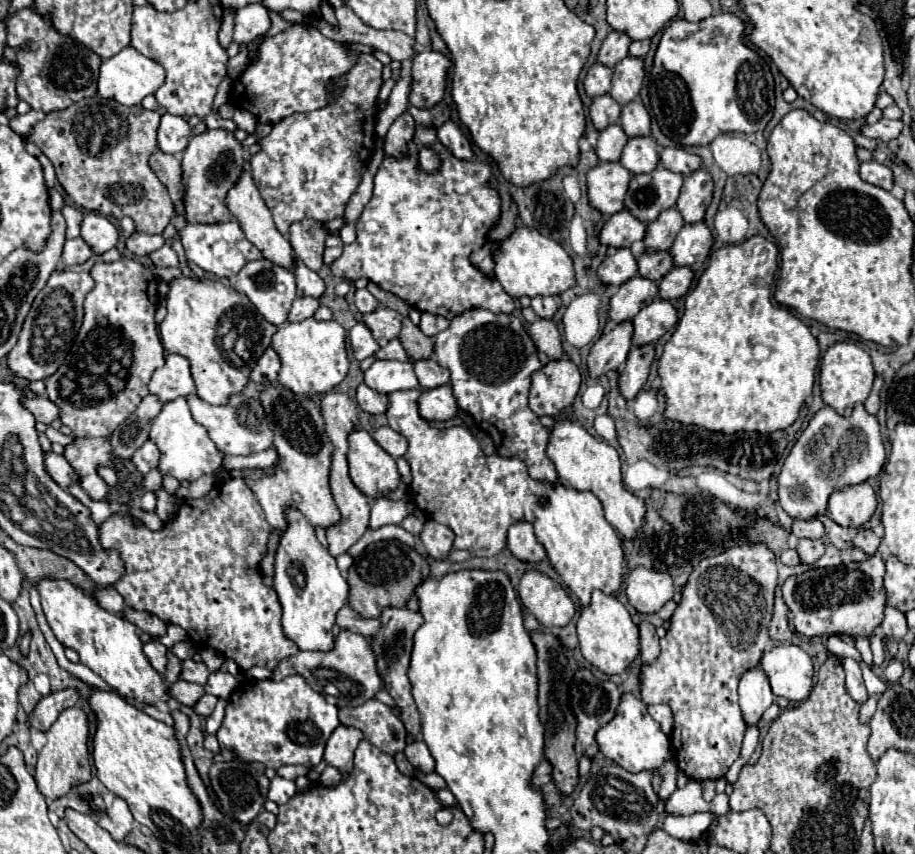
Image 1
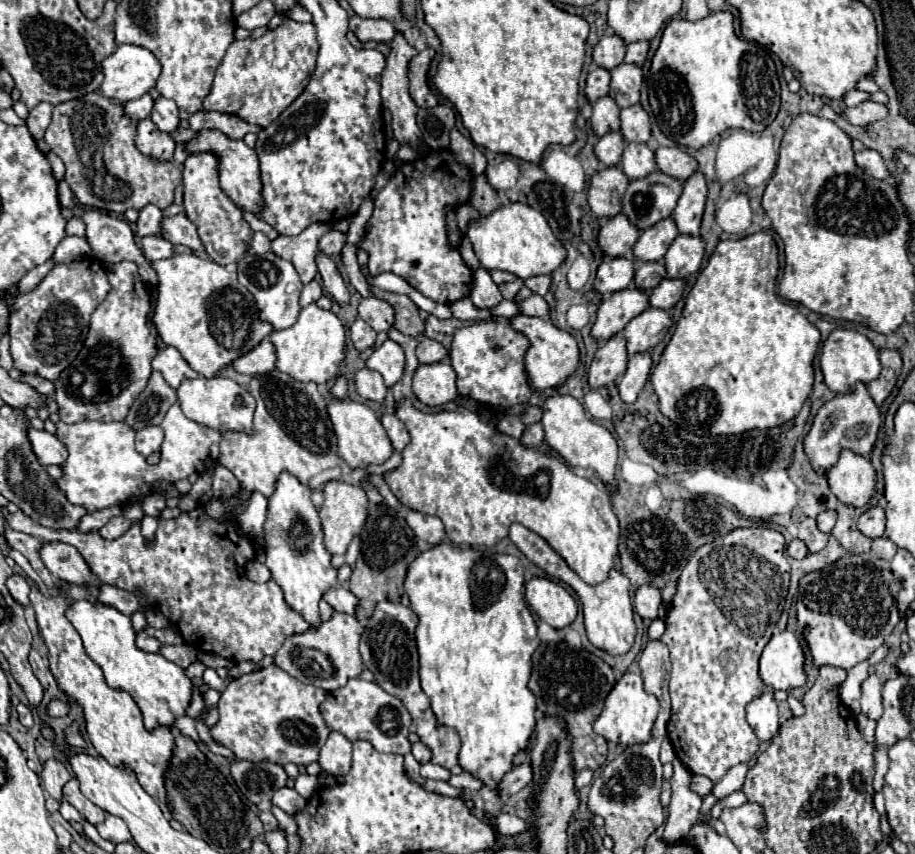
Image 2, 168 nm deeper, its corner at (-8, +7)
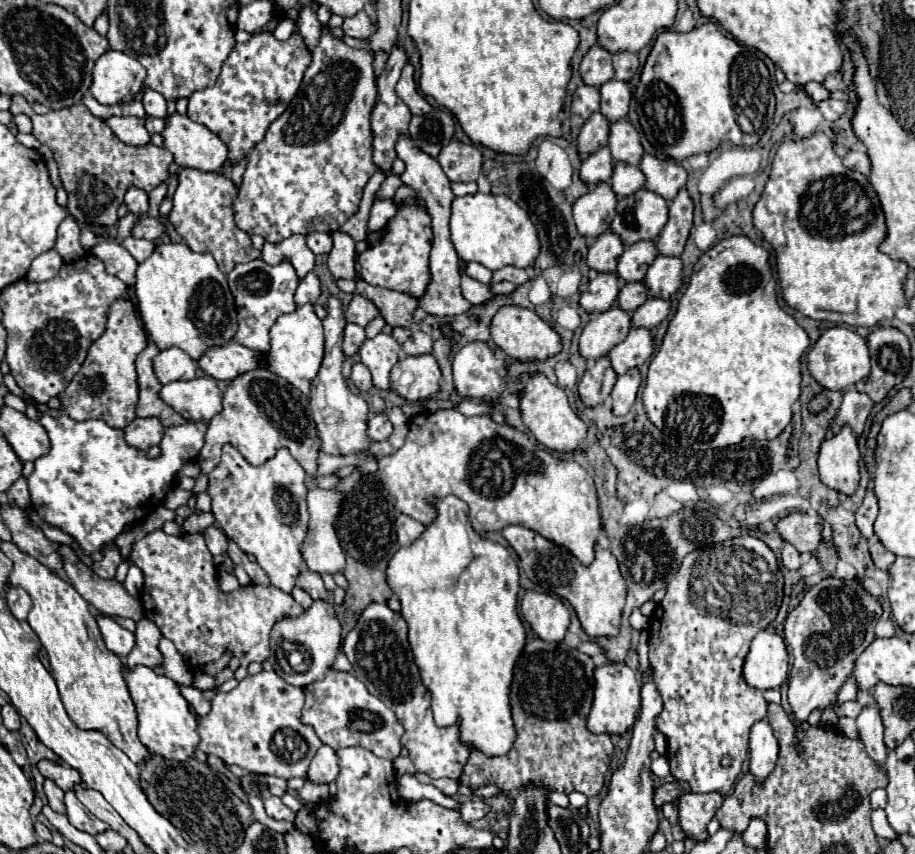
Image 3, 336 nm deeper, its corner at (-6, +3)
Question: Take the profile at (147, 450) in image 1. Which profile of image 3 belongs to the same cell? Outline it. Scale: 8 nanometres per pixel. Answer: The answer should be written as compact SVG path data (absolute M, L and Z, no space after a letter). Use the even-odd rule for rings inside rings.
M135 419L125 427L125 441L141 451L159 445L163 439L163 425L157 419Z

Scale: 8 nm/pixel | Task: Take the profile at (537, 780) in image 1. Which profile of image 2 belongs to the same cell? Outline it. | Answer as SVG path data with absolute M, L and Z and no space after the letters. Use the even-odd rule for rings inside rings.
M527 761L525 765L513 767L513 771L505 773L503 779L501 779L501 783L497 785L497 791L499 791L499 795L515 795L525 785L529 785L531 779L533 779L533 773L531 773L531 765Z

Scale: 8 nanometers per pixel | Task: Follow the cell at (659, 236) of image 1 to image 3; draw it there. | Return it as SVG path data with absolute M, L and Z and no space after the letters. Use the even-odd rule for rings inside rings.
M639 241L625 249L625 253L619 259L617 275L623 281L641 281L653 263L653 259L659 255L655 241Z

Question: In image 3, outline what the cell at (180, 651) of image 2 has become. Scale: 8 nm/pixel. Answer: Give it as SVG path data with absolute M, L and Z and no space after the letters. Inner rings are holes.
M143 617L141 621L137 621L135 637L137 637L137 645L135 645L135 651L131 651L131 655L127 657L127 665L135 667L143 663L147 667L161 669L163 655L159 651L159 641L161 641L159 627L153 621Z

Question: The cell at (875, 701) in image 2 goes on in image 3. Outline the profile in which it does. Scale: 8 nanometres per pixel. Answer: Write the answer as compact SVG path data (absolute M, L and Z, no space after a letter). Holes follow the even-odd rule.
M865 707L857 717L857 729L859 729L859 739L863 741L869 757L877 761L877 765L885 771L887 747L883 743L883 721L881 721L879 709Z

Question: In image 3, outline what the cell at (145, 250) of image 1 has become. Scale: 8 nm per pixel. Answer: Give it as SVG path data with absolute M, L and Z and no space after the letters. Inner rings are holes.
M131 187L131 191L127 191L125 195L125 205L127 209L137 215L137 217L147 217L149 211L149 197L145 191L139 191L135 187Z

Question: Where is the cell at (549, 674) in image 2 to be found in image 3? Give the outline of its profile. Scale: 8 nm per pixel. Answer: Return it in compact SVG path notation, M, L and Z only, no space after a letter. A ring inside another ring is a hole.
M527 641L521 657L515 663L515 679L511 687L511 707L519 737L511 751L503 757L487 759L481 751L471 751L461 773L461 783L465 783L469 789L493 783L501 791L515 793L533 781L565 795L571 791L597 795L603 787L615 747L609 734L591 735L587 731L593 689L595 663L589 655L569 647L565 641Z

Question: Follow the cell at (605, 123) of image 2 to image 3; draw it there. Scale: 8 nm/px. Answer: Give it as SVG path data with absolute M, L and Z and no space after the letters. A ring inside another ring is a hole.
M593 113L585 121L585 125L579 133L579 139L577 139L579 153L595 153L599 147L605 147L607 139L609 139L609 127L611 127L611 123L607 121L607 117L603 113Z

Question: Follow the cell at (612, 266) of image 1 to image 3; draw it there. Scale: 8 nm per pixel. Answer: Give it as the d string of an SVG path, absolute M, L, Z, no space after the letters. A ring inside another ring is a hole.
M597 273L591 281L587 291L581 295L581 307L585 311L607 311L615 305L617 295L621 289L621 279L615 273Z

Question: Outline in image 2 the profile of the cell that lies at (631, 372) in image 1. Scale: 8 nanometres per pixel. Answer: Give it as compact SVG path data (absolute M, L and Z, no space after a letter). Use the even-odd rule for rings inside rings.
M637 353L637 355L629 357L627 371L617 381L619 395L625 403L635 403L637 395L641 393L641 389L647 383L649 373L651 373L651 355L649 353Z

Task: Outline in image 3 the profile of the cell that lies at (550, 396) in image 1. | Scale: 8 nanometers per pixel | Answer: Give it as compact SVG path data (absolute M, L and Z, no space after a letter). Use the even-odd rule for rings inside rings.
M505 305L493 315L491 339L511 359L517 359L517 361L535 361L535 363L539 363L539 361L545 361L549 357L555 357L563 347L561 335L549 323L545 323L535 311L515 307L515 305Z

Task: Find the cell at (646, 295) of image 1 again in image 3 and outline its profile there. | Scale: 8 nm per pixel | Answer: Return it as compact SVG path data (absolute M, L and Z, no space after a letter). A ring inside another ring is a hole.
M617 305L603 313L591 313L591 321L579 337L581 355L585 359L599 359L607 355L615 343L621 343L627 337L631 325L631 313Z

